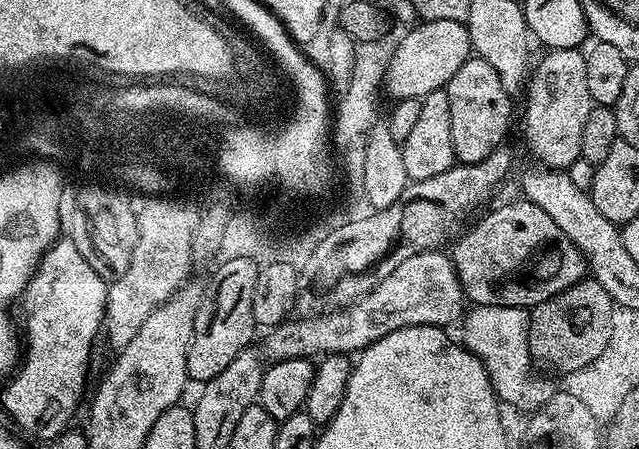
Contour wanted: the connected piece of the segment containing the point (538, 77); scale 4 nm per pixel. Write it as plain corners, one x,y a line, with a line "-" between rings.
556,48
548,51
546,55
539,65
538,63
534,65
525,88
525,97
527,96
523,120
525,138
540,165
565,170
573,161
581,158
582,131
585,130
586,119
595,103
589,94
589,86
585,86
585,58
579,48

